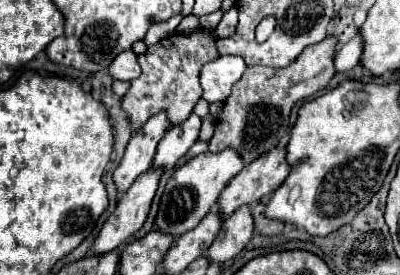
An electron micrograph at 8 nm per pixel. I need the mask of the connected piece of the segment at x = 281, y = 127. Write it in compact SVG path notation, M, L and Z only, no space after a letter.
M328 36L320 44L308 46L286 68L268 68L268 66L250 66L246 74L242 74L240 82L232 86L232 94L224 100L224 108L216 118L214 136L208 142L210 152L218 150L238 150L244 164L264 156L268 150L278 146L280 138L286 134L290 126L290 110L296 102L306 100L308 96L324 90L334 76L334 46L336 38Z

